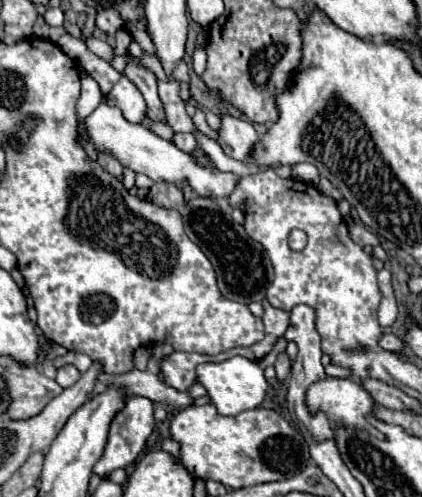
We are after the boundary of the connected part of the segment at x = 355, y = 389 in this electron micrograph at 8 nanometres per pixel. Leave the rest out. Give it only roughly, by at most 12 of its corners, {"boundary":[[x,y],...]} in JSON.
{"boundary":[[326,378],[308,388],[312,412],[334,424],[382,434],[366,424],[376,402],[354,380]]}

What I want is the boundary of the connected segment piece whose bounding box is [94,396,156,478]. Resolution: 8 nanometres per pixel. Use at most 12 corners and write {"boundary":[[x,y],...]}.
{"boundary":[[130,396],[94,472],[130,466],[154,430],[154,402]]}

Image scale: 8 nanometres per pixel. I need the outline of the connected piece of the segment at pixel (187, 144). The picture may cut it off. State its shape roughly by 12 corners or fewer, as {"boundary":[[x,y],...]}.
{"boundary":[[174,134],[174,142],[184,152],[194,152],[192,134]]}

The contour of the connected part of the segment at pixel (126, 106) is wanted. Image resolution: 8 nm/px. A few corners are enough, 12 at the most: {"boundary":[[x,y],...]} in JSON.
{"boundary":[[126,76],[108,92],[106,104],[128,122],[146,116],[144,98]]}

